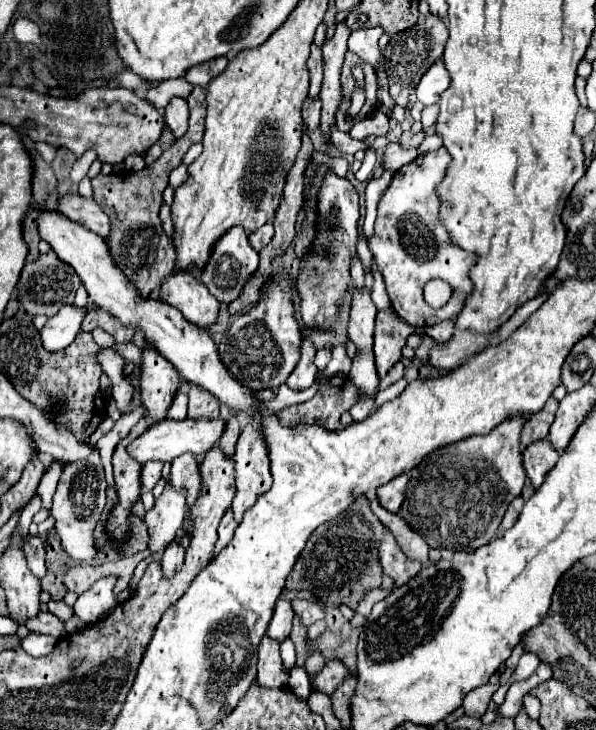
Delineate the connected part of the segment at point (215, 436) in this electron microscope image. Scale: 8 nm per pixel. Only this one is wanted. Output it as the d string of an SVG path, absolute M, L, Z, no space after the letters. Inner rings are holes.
M164 418L164 422L158 422L154 426L150 426L150 430L146 430L146 434L140 434L134 442L130 442L128 446L128 454L132 458L136 458L138 464L146 464L148 460L158 460L158 462L170 462L172 458L192 452L196 456L206 454L222 436L226 426L226 420L216 418L184 418L184 420L172 420L172 418Z

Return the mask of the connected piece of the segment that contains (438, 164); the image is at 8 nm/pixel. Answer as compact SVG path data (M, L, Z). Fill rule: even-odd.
M442 146L402 166L378 202L378 218L374 224L376 232L372 238L368 238L368 248L374 254L380 274L384 276L394 312L414 328L428 328L446 318L456 318L466 304L466 296L470 296L470 290L474 290L470 282L470 270L478 258L466 250L458 250L458 246L446 238L446 230L438 218L440 198L436 188L446 176L448 162L450 156ZM436 278L443 279L454 288L448 308L442 306L434 310L422 296L424 284Z

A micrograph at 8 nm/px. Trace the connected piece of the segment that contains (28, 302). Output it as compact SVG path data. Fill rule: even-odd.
M48 252L48 254L42 254L36 262L30 262L24 266L20 282L18 282L18 300L22 302L24 310L34 316L38 314L54 316L64 304L74 302L74 294L78 286L80 286L80 278L74 272L74 268L62 262L54 252Z

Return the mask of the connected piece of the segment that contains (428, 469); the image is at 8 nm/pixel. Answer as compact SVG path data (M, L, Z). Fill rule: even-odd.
M524 416L510 418L486 436L470 436L434 450L410 472L400 514L430 548L476 550L496 536L508 504L522 492L526 480L520 448L522 422Z

